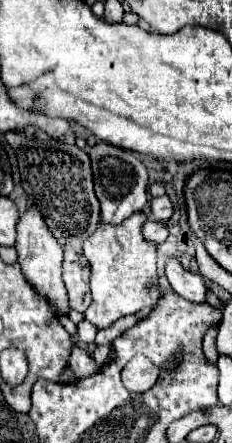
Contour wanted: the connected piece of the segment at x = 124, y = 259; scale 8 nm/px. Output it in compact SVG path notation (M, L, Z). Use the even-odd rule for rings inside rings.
M143 212L127 218L127 222L119 226L103 226L99 224L93 236L85 242L85 258L91 266L91 294L93 304L85 310L85 318L95 324L99 330L111 326L115 320L135 314L145 306L153 306L159 298L157 288L157 246L151 246L141 234L141 226L147 220ZM147 284L153 284L149 288Z

